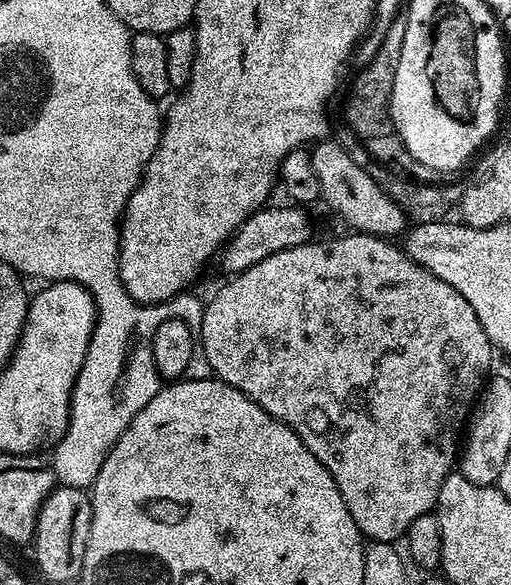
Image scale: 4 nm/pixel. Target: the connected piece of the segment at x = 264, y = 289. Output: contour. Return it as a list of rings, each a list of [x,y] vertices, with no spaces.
[[[345,233],[349,235],[341,235],[338,239],[329,239],[326,243],[317,243],[318,241],[310,241],[299,245],[295,249],[283,249],[283,253],[271,253],[271,257],[263,257],[263,261],[259,261],[259,265],[251,265],[251,269],[240,271],[239,274],[232,276],[217,292],[213,295],[213,300],[205,307],[205,312],[201,315],[201,331],[199,327],[199,351],[205,354],[205,359],[209,362],[209,367],[214,376],[221,382],[231,385],[235,389],[239,389],[251,401],[255,401],[267,412],[271,417],[275,417],[283,425],[287,425],[297,434],[303,441],[303,445],[307,445],[307,449],[311,453],[315,453],[315,457],[327,469],[327,473],[331,473],[331,477],[335,481],[335,485],[339,489],[339,493],[343,497],[343,501],[347,505],[347,509],[351,513],[351,517],[355,521],[355,525],[361,530],[362,536],[366,540],[374,543],[391,543],[396,544],[398,540],[404,536],[405,530],[411,525],[411,521],[415,521],[415,517],[423,517],[430,514],[437,506],[437,498],[439,497],[439,489],[443,485],[443,481],[454,470],[455,464],[459,459],[459,444],[463,439],[463,432],[467,427],[467,420],[470,418],[471,412],[487,382],[487,376],[490,374],[489,366],[493,363],[493,355],[495,356],[495,348],[490,343],[487,333],[483,333],[483,325],[479,325],[479,317],[475,317],[475,309],[471,309],[471,305],[467,305],[467,300],[463,298],[463,293],[458,293],[456,289],[451,289],[451,285],[447,285],[447,281],[439,281],[439,277],[435,277],[435,273],[431,273],[423,265],[416,263],[411,256],[406,255],[400,246],[397,247],[396,242],[390,241],[388,238],[379,235],[362,235],[360,233]]]

